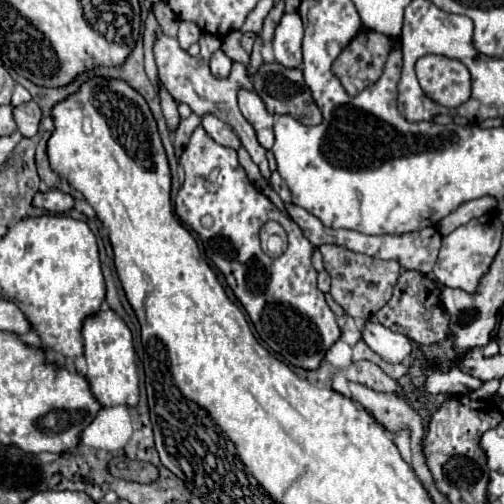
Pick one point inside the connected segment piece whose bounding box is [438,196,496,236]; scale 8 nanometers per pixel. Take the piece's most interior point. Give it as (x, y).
(473, 208)

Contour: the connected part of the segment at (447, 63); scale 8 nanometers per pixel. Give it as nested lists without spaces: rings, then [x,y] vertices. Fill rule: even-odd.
[[[422,56],[416,62],[416,76],[424,94],[442,106],[456,108],[470,98],[470,74],[462,62]]]

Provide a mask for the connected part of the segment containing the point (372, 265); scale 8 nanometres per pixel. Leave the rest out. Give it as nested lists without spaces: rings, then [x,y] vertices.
[[[324,244],[320,246],[324,256],[324,268],[332,278],[330,294],[334,302],[338,302],[348,316],[370,320],[392,296],[392,290],[400,278],[400,264],[396,260],[374,260],[366,254],[356,254],[344,246]]]

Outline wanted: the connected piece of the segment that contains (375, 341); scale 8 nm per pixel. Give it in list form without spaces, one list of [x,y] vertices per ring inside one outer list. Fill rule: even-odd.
[[[366,322],[362,340],[386,362],[398,364],[412,354],[412,342],[404,334],[392,332],[378,322]]]

